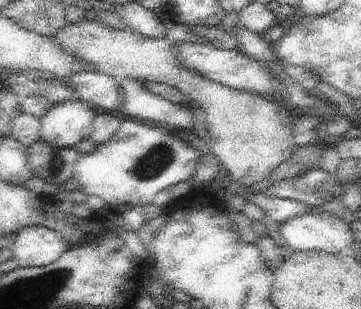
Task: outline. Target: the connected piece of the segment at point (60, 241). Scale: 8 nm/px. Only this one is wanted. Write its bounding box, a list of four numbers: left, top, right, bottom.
[11,225,69,267]

